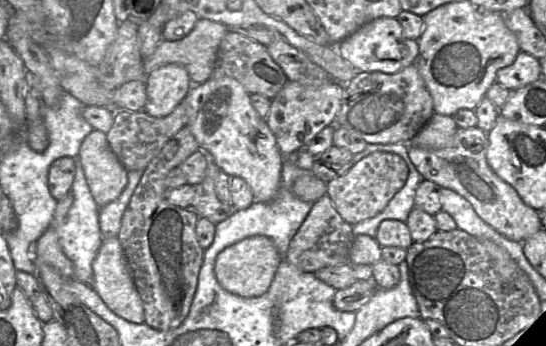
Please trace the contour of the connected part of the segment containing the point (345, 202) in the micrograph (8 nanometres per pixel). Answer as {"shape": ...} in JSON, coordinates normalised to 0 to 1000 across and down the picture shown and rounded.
{"shape":[[[685,439],[634,497],[599,529],[599,558],[614,604],[641,650],[687,627],[700,613],[736,546],[749,509],[749,486],[738,457],[722,442]]]}

